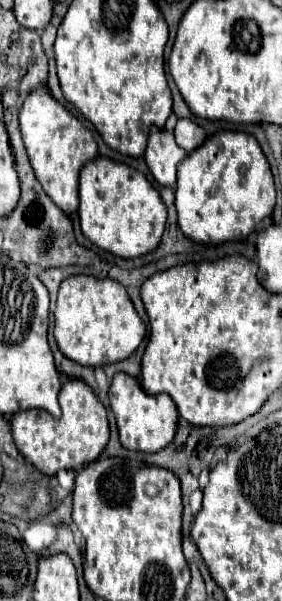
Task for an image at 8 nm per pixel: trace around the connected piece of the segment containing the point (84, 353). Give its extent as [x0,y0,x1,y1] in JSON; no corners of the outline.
[53,275,145,367]

